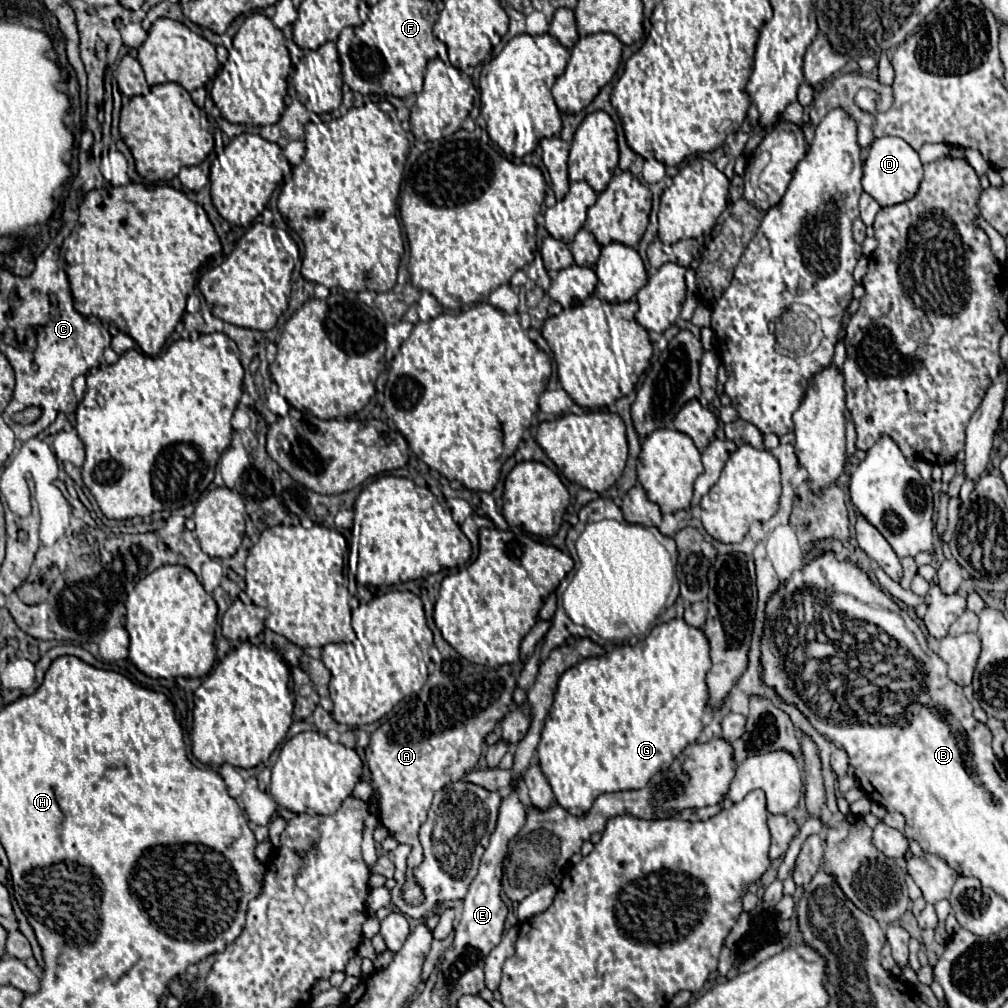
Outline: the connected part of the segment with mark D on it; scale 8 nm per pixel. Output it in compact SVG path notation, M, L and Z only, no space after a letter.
M884 136L872 142L870 154L864 162L864 176L862 176L862 188L868 192L882 208L892 204L902 204L904 200L910 200L916 196L920 188L920 180L924 176L922 162L918 158L918 152L912 150L902 138L896 136Z

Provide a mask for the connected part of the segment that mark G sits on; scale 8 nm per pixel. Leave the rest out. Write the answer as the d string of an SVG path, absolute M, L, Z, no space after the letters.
M674 618L670 622L660 622L652 628L652 632L640 640L638 644L620 644L616 646L610 654L606 652L604 656L598 658L586 658L580 664L572 666L570 670L566 670L558 682L556 694L554 694L554 704L546 716L546 724L542 730L542 740L538 744L538 762L542 772L546 774L552 792L556 796L556 802L568 810L574 816L582 816L590 810L592 802L596 800L596 796L604 794L604 792L618 792L618 790L638 790L644 788L648 784L648 780L662 768L666 768L688 744L692 744L700 732L702 732L702 716L704 716L704 708L708 704L708 686L704 682L708 670L710 670L710 644L708 644L708 636L704 636L704 632L700 628L694 628L690 624L686 624L684 618Z

